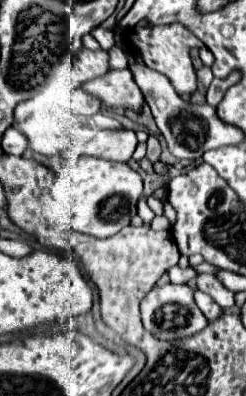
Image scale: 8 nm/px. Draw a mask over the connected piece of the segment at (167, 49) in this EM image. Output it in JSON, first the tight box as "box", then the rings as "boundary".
{"box":[128,22,204,96],"boundary":[[[179,22],[159,26],[136,26],[128,32],[128,42],[140,50],[148,68],[164,74],[172,82],[174,90],[180,96],[194,94],[197,91],[197,75],[192,68],[190,50],[201,48],[204,44],[186,26]]]}

